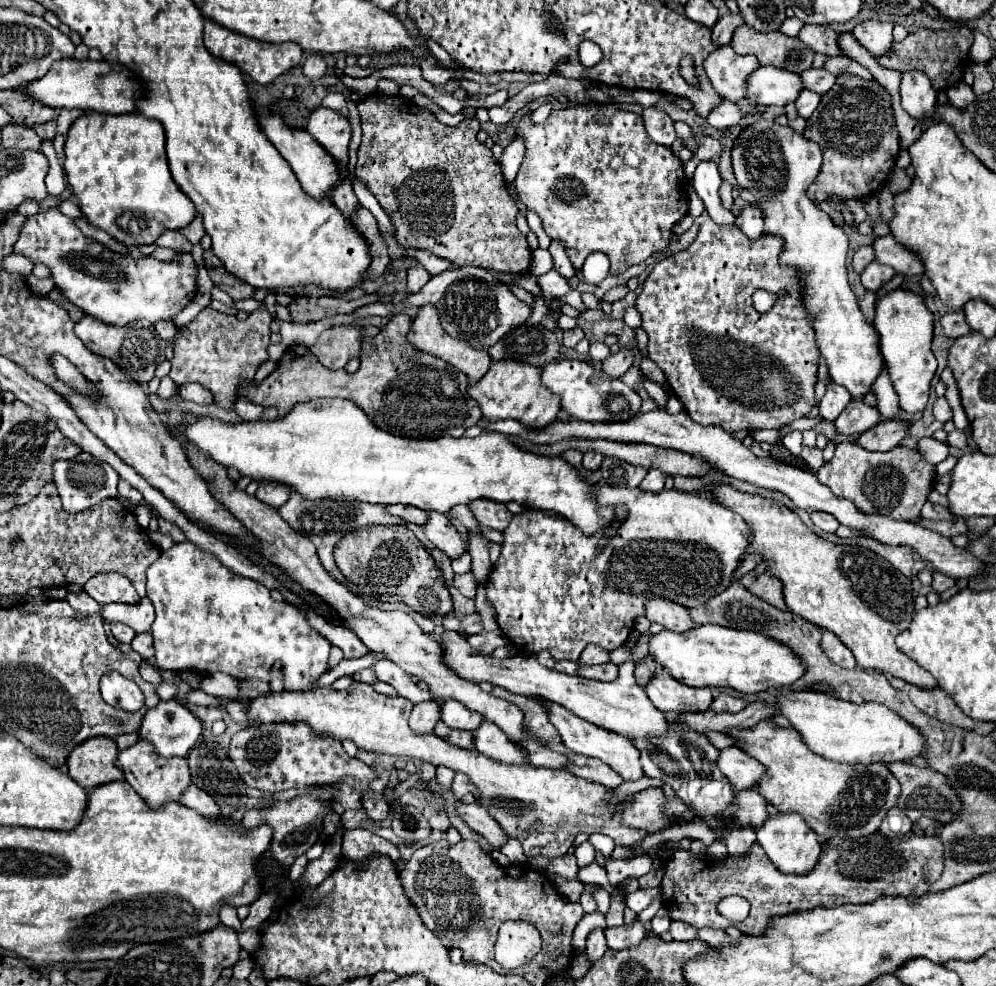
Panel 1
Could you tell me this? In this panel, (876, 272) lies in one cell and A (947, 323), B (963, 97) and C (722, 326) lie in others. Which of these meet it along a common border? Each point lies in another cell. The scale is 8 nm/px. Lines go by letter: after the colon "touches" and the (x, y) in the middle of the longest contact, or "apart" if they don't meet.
A: apart
B: apart
C: apart

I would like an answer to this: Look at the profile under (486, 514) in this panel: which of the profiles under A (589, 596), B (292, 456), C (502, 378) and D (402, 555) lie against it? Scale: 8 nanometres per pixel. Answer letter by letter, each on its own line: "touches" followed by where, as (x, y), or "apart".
A: touches (508, 525)
B: touches (487, 499)
C: apart
D: apart

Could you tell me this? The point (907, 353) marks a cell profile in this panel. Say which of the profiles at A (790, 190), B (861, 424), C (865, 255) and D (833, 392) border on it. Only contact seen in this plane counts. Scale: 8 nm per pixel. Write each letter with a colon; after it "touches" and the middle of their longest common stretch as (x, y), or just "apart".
A: touches (878, 345)
B: apart
C: apart
D: apart

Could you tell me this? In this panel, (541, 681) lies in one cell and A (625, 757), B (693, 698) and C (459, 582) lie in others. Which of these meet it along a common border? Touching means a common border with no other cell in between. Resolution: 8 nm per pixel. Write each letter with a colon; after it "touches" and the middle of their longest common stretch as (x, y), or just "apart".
A: touches (583, 718)
B: touches (653, 703)
C: apart

